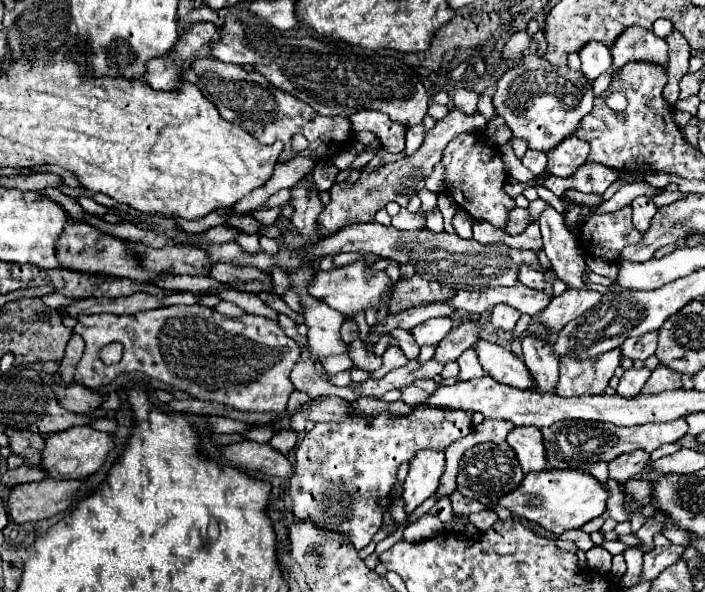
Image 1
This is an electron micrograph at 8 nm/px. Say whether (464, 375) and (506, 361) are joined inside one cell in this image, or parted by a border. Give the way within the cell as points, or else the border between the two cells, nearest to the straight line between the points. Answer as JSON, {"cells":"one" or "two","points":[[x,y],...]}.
{"cells":"two","points":[[472,348],[475,349],[475,351],[477,352],[479,363],[481,364],[481,367],[483,367],[484,372],[486,374]]}

